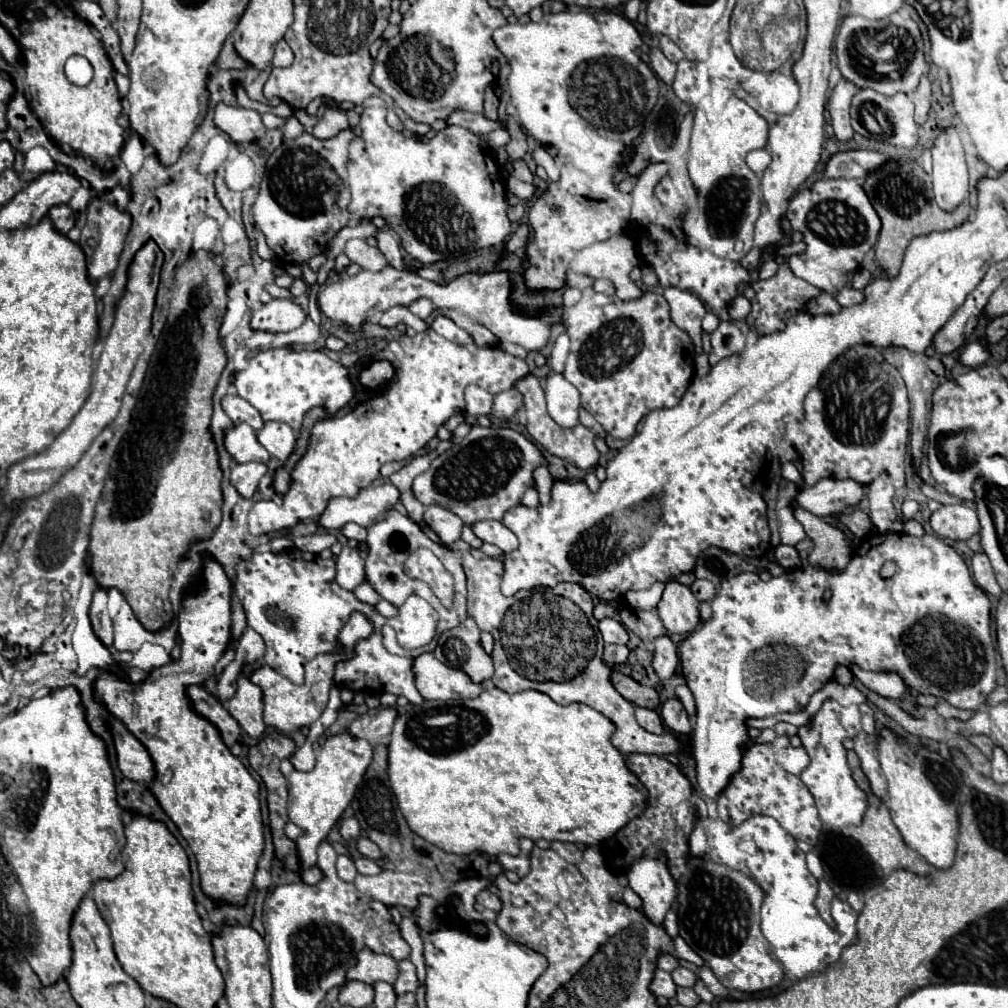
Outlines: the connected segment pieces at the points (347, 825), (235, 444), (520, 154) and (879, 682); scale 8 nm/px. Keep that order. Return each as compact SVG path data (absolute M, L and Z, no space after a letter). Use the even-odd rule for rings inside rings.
M351 817L351 819L343 819L341 821L341 835L343 835L343 839L357 839L359 837L359 821L355 819L355 817Z
M239 423L233 429L227 429L225 447L237 463L247 463L247 461L269 463L271 459L267 449L257 441L255 429L249 427L247 423Z
M509 117L507 119L507 129L509 129L509 133L511 133L511 141L507 143L507 153L509 153L509 157L515 161L515 159L523 159L525 157L525 153L527 153L527 137L525 137L525 133L521 131L521 125L513 119L513 117Z
M853 665L851 667L851 673L871 691L879 693L881 697L887 697L887 699L901 699L901 695L905 693L905 683L899 675L895 673L889 673L889 671L879 671L879 673L873 673L873 671L863 671L861 667Z

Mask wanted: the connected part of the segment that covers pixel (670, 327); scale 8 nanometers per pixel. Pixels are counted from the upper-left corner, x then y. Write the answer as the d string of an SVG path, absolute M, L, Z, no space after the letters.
M645 291L639 299L633 301L589 307L581 321L567 327L567 335L571 339L571 353L567 357L563 377L579 389L581 407L587 409L615 439L631 439L637 431L637 423L649 411L675 407L691 383L693 365L689 363L683 347L685 333L671 321L669 303L661 293Z

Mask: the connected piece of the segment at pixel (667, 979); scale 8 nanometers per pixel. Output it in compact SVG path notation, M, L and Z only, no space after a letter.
M657 969L655 975L653 975L653 981L651 981L651 991L653 991L655 995L663 995L663 997L671 999L671 997L675 997L677 985L673 983L673 979L671 979L671 975L669 975L667 971Z

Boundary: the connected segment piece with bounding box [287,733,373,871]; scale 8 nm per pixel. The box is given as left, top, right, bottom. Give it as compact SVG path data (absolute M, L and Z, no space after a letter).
M349 733L335 735L325 741L325 745L317 753L317 765L313 771L293 771L287 777L289 783L289 801L287 811L289 819L303 829L303 835L297 839L299 865L301 871L307 871L317 863L317 847L327 835L355 797L355 791L363 779L365 769L371 763L373 747L365 739L353 739Z

